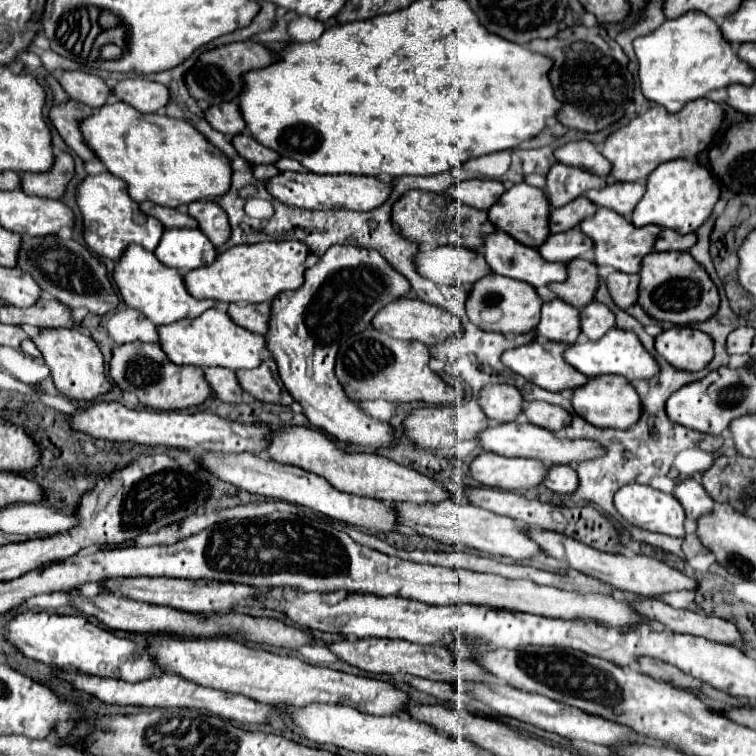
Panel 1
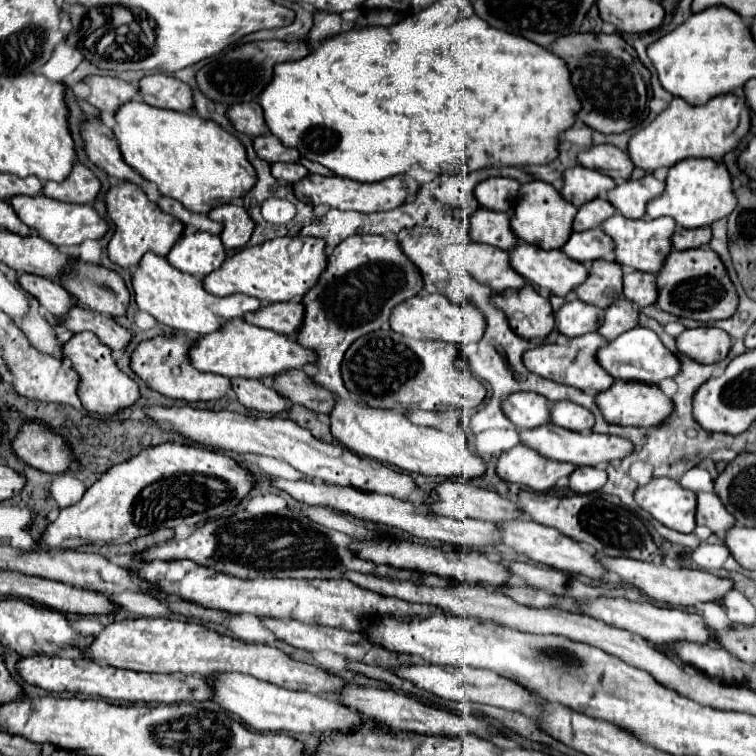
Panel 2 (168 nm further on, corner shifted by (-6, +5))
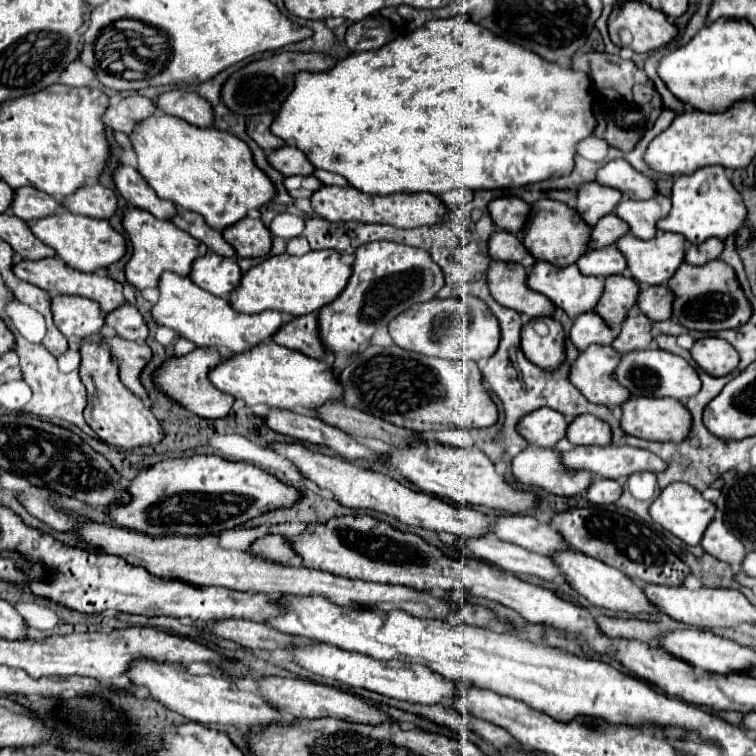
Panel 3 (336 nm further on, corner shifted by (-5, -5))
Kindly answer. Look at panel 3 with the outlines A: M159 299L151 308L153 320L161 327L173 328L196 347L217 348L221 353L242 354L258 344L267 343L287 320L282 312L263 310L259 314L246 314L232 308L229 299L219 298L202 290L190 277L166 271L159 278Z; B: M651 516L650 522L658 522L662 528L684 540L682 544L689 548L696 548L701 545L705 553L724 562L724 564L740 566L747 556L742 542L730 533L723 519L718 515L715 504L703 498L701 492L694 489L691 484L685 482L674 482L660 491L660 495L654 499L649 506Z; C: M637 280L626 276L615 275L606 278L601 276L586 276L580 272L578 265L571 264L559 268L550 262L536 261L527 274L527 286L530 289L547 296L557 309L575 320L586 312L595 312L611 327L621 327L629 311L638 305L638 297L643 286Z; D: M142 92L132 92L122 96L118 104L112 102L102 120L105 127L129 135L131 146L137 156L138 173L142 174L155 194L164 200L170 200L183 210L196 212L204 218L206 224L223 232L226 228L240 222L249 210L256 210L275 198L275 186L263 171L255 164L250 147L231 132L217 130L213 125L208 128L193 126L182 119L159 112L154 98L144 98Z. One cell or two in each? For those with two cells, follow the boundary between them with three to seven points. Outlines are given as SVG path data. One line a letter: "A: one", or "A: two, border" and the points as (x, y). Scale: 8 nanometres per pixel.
A: one
B: two, border (718, 515), (703, 532), (698, 542), (699, 544)
C: two, border (605, 278), (603, 293), (595, 305), (595, 311)
D: two, border (158, 112), (143, 119), (128, 134)

